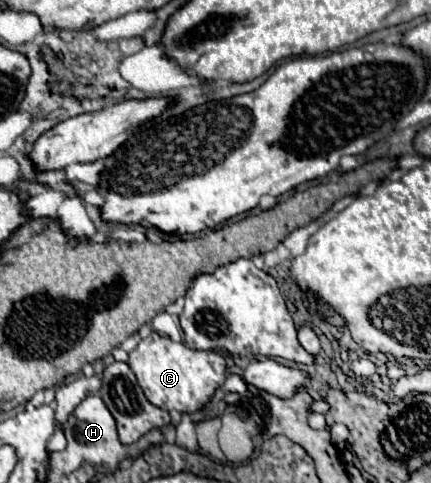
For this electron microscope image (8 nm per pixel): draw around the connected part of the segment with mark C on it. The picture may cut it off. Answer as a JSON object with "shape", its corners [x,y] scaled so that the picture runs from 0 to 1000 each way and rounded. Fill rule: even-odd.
{"shape":[[[355,681],[341,700],[332,700],[309,729],[299,729],[299,762],[313,770],[318,791],[341,820],[341,828],[378,849],[411,849],[411,853],[452,853],[471,845],[490,816],[522,791],[522,741],[494,725],[443,725],[429,708],[401,708],[392,696],[369,696]]]}

